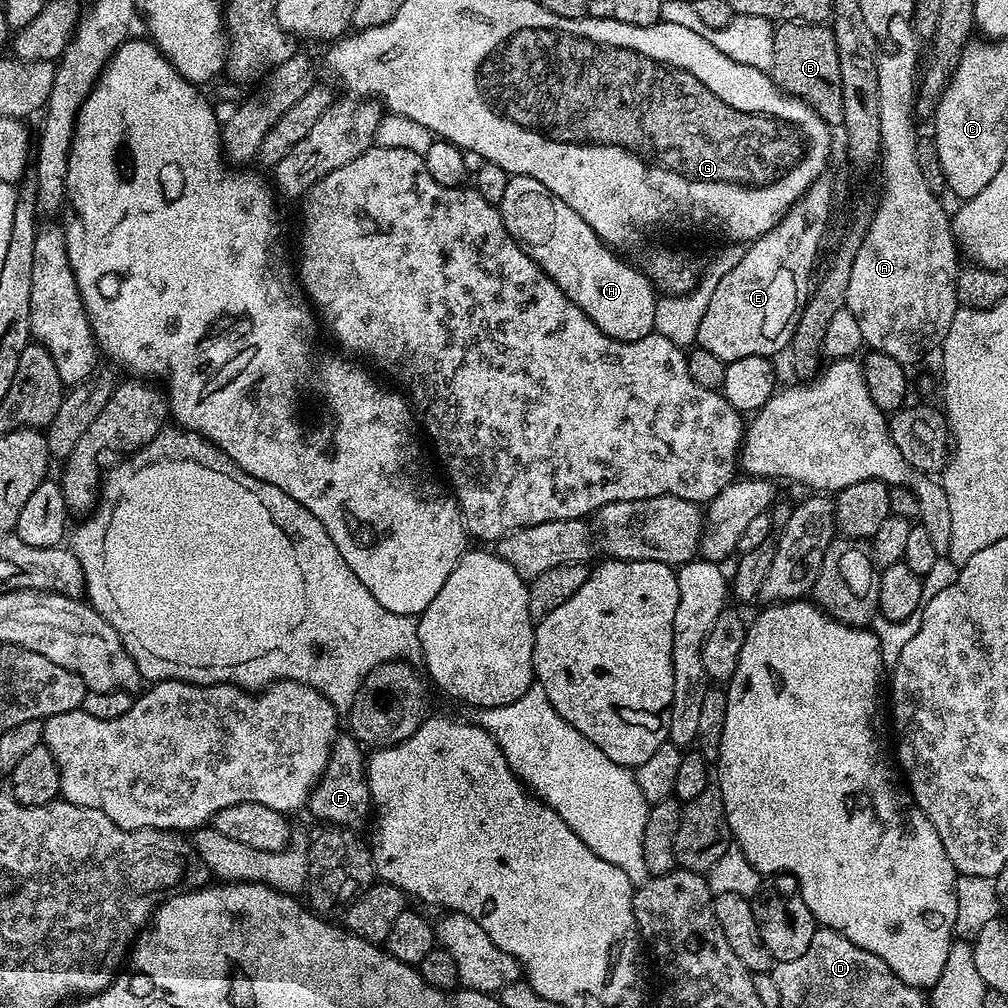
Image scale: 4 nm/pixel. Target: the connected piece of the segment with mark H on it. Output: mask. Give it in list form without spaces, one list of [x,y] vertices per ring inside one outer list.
[[[509,176],[506,182],[506,195],[498,205],[500,216],[506,230],[518,242],[520,249],[526,253],[543,270],[548,277],[606,334],[615,340],[641,340],[654,332],[654,306],[658,299],[657,289],[639,267],[631,268],[624,260],[615,256],[613,249],[601,240],[600,235],[586,223],[562,198],[558,198],[542,182],[534,182],[529,176]]]

